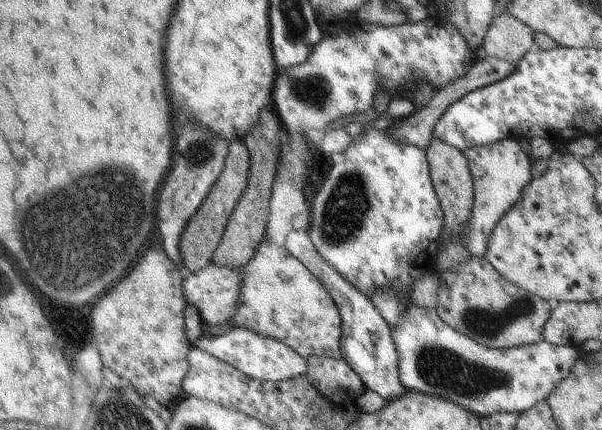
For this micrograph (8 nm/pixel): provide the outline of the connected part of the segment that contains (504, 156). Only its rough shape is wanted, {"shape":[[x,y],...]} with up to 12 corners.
{"shape":[[513,137],[463,152],[473,209],[462,242],[485,258],[533,181]]}

